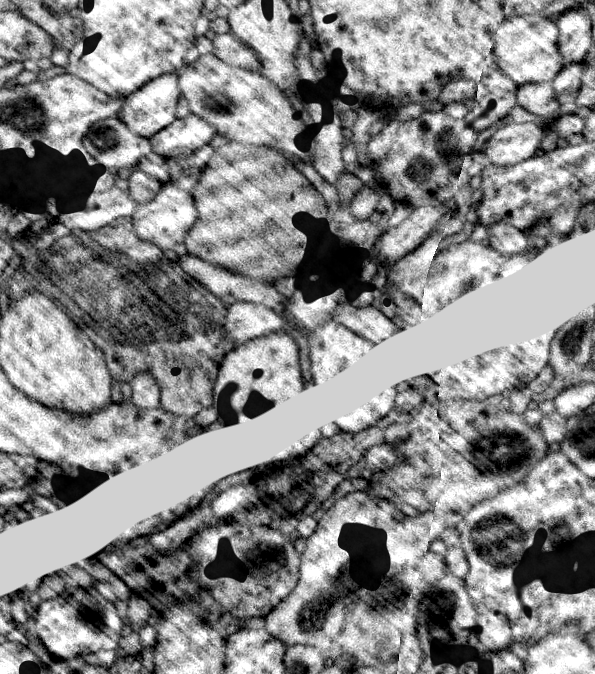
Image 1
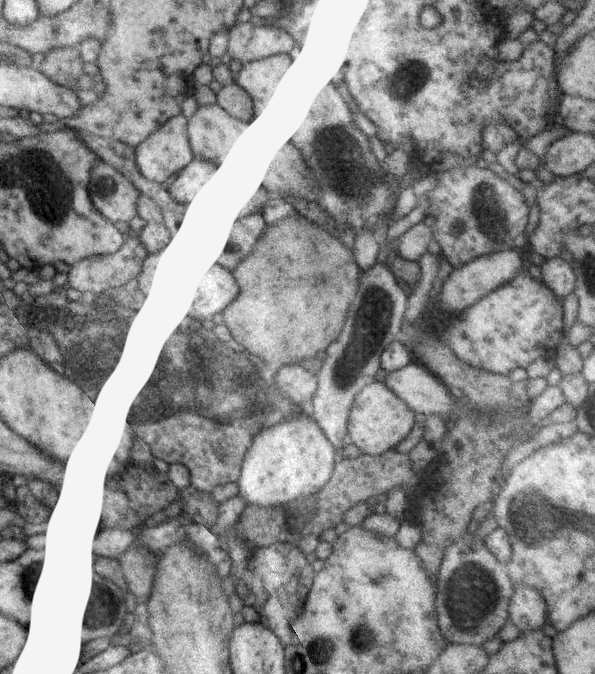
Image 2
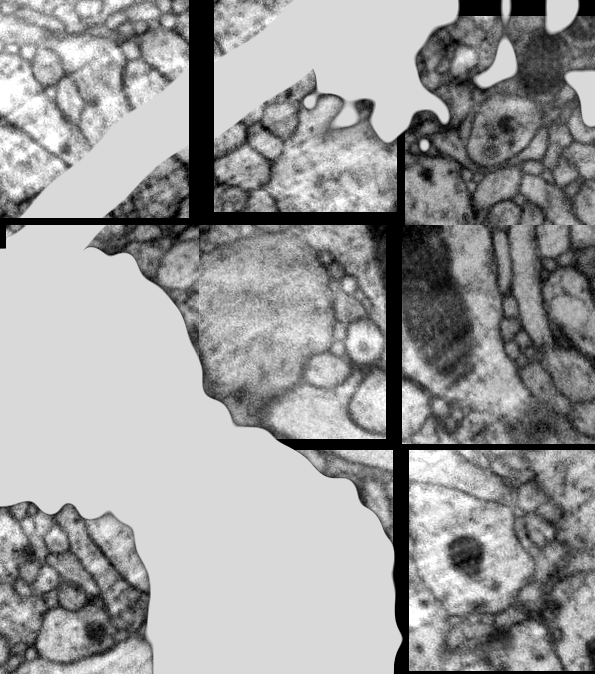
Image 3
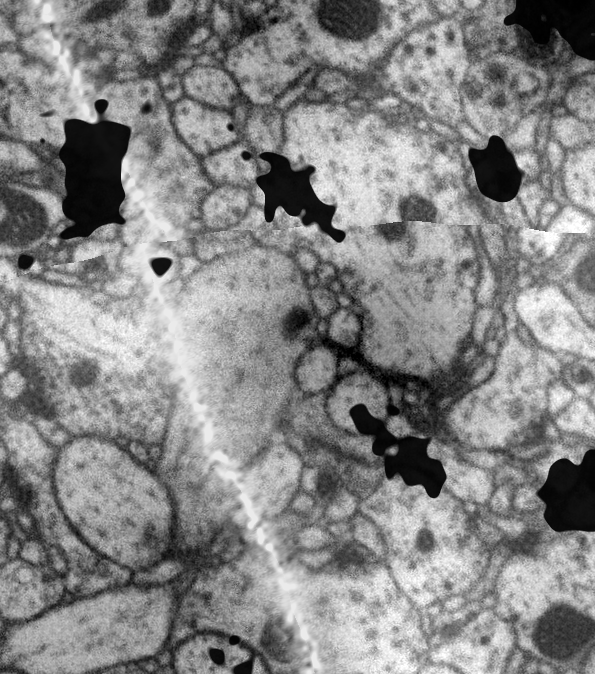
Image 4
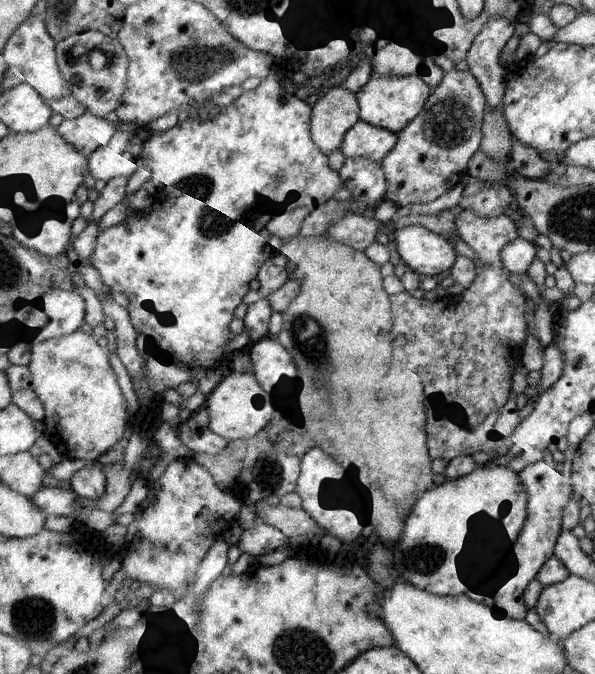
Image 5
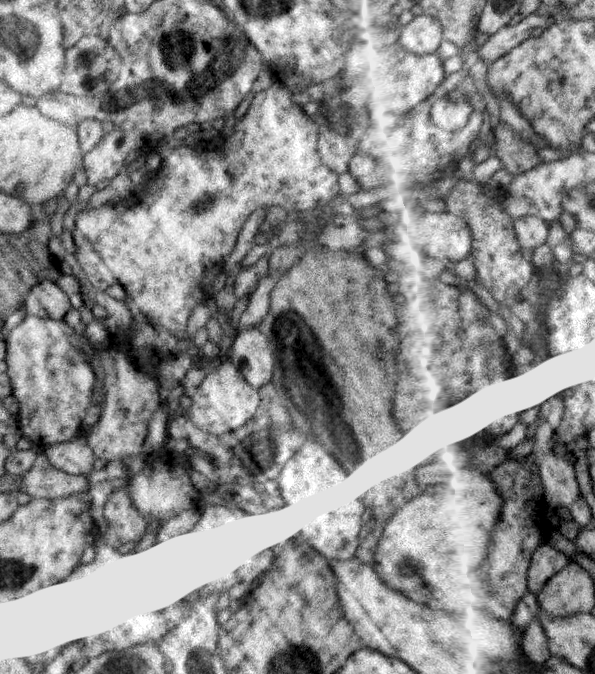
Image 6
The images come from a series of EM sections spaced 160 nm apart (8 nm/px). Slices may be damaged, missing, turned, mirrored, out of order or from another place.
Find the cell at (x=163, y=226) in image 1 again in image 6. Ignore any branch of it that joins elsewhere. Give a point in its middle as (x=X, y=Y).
(x=443, y=236)

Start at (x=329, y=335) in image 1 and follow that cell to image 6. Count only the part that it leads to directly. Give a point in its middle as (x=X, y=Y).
(x=225, y=401)

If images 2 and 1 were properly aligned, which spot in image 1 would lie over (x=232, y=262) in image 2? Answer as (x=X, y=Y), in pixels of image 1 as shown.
(x=193, y=188)

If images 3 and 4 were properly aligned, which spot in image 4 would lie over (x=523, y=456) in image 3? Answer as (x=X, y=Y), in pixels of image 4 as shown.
(x=478, y=443)

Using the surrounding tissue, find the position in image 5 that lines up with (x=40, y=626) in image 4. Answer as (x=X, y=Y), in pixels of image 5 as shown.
(x=551, y=644)

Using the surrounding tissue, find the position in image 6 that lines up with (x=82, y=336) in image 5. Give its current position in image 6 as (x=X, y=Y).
(x=63, y=324)

